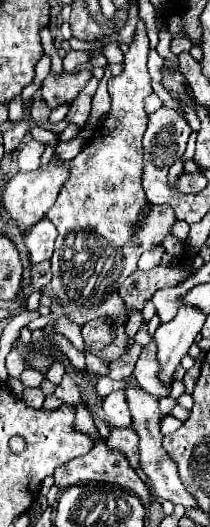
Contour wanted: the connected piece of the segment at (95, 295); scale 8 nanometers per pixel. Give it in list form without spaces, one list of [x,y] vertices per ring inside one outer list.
[[[139,19],[135,41],[125,53],[125,69],[119,77],[111,77],[107,83],[111,97],[109,113],[83,151],[71,161],[61,161],[69,169],[69,179],[63,183],[57,201],[45,215],[59,231],[51,257],[51,291],[67,313],[67,319],[73,323],[85,325],[87,321],[105,317],[113,325],[115,339],[105,345],[101,353],[105,363],[121,359],[131,347],[125,331],[125,303],[121,303],[121,297],[117,295],[121,283],[137,269],[141,253],[159,249],[161,241],[177,223],[171,205],[149,205],[149,211],[143,215],[149,201],[141,187],[141,137],[149,121],[145,99],[153,93],[147,71],[147,53],[149,39],[145,25]]]

